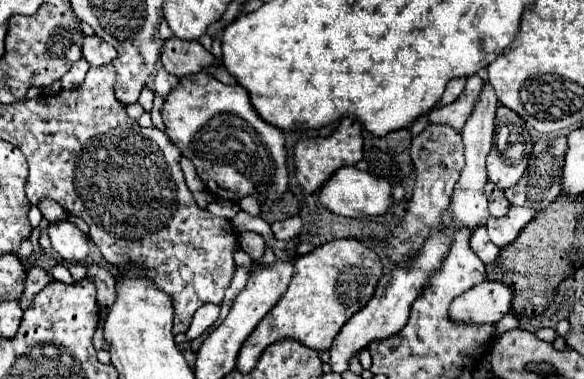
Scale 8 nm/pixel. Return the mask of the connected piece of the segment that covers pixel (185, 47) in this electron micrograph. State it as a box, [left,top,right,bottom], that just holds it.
[161,37,221,79]

